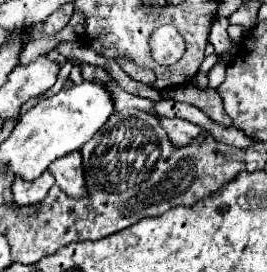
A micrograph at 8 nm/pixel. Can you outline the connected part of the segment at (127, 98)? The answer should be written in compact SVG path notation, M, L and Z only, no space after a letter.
M109 78L109 90L113 92L115 96L115 110L123 110L123 108L141 108L141 110L151 110L151 100L145 100L145 98L139 98L139 96L133 96L133 94L127 94L123 92L115 80Z

